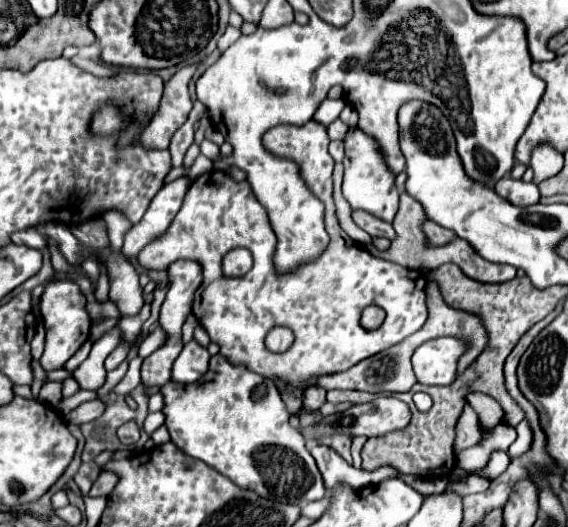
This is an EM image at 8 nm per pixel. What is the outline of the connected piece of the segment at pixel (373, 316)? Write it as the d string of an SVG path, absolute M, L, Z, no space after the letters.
M368 306L364 312L362 312L362 326L366 328L366 330L374 330L374 328L378 328L380 324L382 324L382 320L384 320L384 310L382 308L378 308L378 306Z

